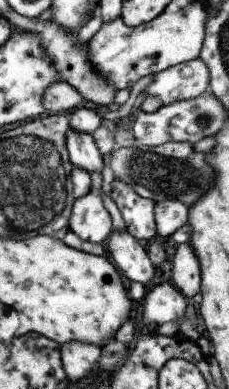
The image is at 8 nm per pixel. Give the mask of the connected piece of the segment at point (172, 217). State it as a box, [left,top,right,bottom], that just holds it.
[154,200,187,240]

